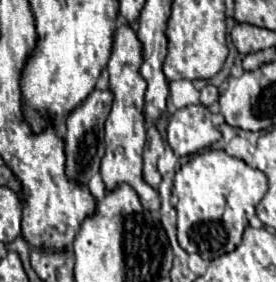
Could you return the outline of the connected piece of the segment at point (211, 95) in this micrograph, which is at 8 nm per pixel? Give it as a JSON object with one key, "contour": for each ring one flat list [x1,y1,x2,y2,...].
{"contour":[[207,84,207,86,201,90,201,104,203,104,203,106,211,106,211,104,217,102,217,96,219,96,217,86]]}

